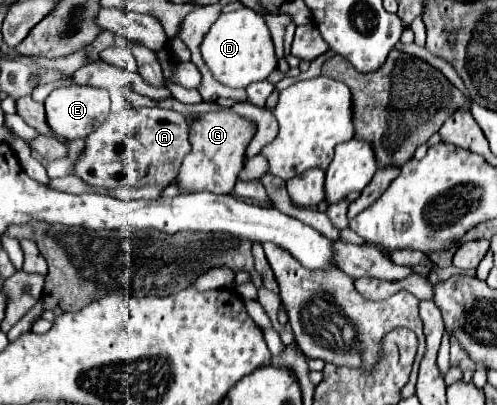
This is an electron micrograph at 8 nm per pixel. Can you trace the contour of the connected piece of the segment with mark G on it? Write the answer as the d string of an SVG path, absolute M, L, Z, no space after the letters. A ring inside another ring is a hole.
M212 110L194 120L188 120L188 124L192 150L180 166L176 186L188 192L208 190L214 194L232 194L238 172L242 170L244 150L256 134L256 122L238 116L234 110Z

